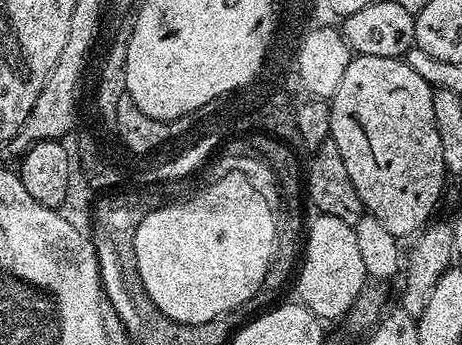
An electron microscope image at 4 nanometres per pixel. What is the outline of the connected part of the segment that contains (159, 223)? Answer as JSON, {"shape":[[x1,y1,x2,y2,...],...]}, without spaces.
{"shape":[[231,178,227,182,214,179,203,194,190,195,161,205,135,230,135,262,137,277,143,282,151,302,167,318,184,324,214,322,226,313,240,309,262,290,273,249,277,243,278,217,265,199,265,192,255,193,250,184]]}

